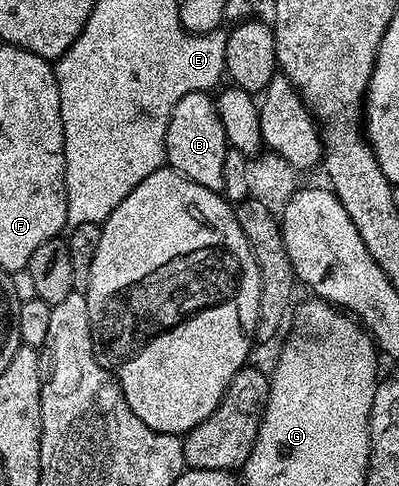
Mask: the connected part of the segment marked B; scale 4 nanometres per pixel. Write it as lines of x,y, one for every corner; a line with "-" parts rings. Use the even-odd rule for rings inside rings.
199,90
190,92
190,96
182,96
178,104
174,104
174,112
170,116
170,124
166,128
167,165
182,176
194,180
194,184
202,184
202,188
222,191
222,163
226,161
226,152
230,149
228,137
222,128
222,120
218,120
216,103
211,93

